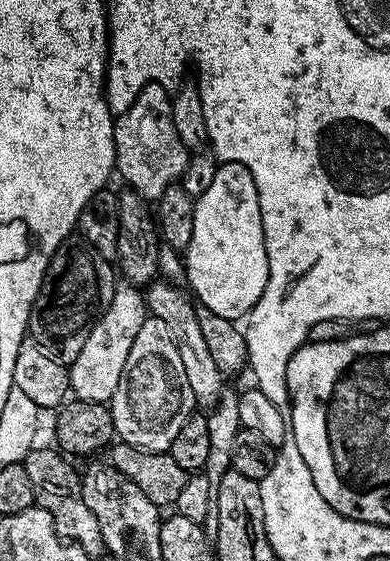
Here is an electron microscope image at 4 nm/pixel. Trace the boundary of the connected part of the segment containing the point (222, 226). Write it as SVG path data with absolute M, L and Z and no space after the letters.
M218 163L217 173L211 181L211 186L207 186L207 190L203 190L203 194L196 197L193 217L195 230L191 230L191 242L183 250L184 283L204 311L215 314L219 318L240 321L240 316L241 319L248 317L249 311L257 305L259 298L263 298L263 290L269 281L269 263L263 234L259 190L255 186L255 178L251 170L247 170L247 166L242 164Z

